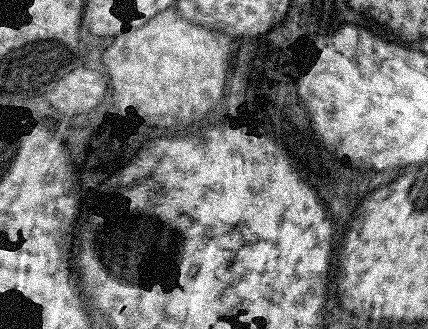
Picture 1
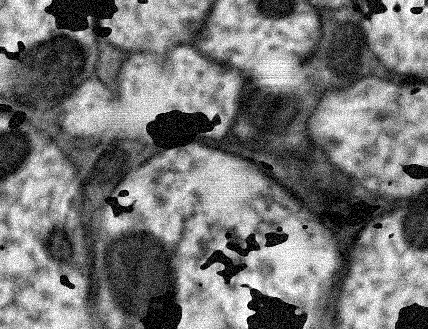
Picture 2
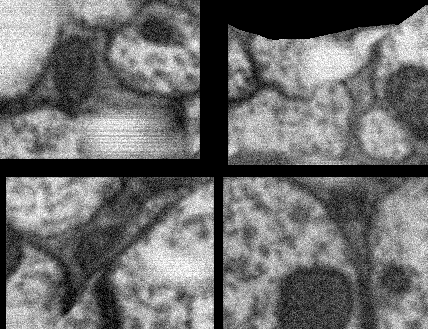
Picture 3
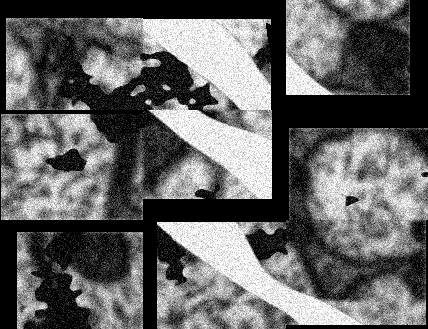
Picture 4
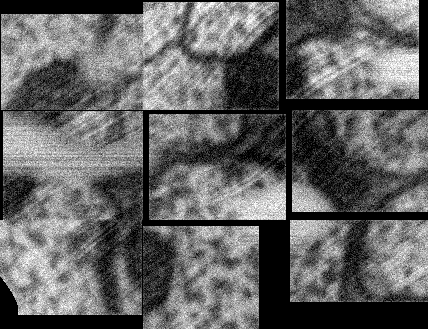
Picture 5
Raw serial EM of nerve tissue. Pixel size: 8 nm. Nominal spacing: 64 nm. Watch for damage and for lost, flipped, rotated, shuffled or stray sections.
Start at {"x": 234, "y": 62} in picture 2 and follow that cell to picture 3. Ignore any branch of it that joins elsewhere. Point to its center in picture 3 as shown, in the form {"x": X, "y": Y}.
{"x": 170, "y": 52}

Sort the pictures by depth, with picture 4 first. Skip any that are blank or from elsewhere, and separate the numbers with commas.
4, 1, 5, 3, 2

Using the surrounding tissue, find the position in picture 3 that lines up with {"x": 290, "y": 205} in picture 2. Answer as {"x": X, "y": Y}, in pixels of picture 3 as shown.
{"x": 160, "y": 228}

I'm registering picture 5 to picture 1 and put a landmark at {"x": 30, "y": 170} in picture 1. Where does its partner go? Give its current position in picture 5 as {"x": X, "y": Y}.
{"x": 50, "y": 193}

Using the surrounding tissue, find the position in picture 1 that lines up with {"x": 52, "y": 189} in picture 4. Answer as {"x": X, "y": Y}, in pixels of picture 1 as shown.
{"x": 272, "y": 291}

